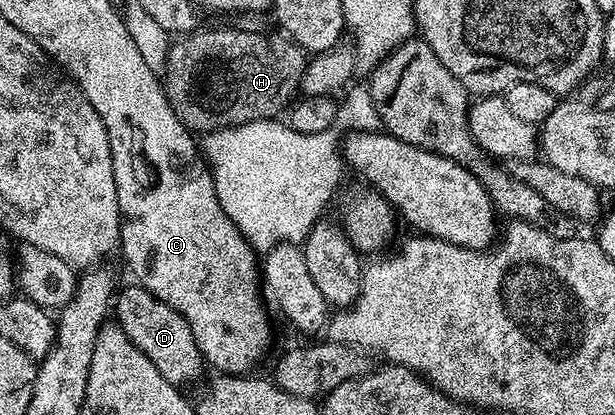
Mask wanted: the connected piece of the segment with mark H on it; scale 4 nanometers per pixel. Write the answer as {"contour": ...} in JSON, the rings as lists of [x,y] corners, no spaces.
{"contour":[[[211,27],[208,31],[196,29],[176,38],[167,54],[167,100],[181,122],[196,132],[219,131],[254,119],[276,118],[280,114],[278,111],[296,98],[303,82],[303,70],[307,68],[309,59],[297,44],[278,34],[267,35],[263,31],[245,31],[235,27]]]}

